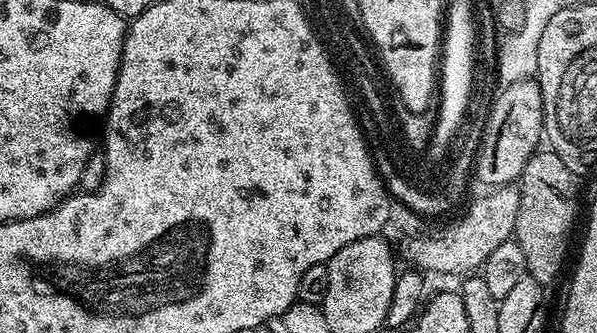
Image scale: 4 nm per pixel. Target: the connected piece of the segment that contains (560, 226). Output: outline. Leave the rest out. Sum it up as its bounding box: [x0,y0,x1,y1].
[514,148,579,288]

